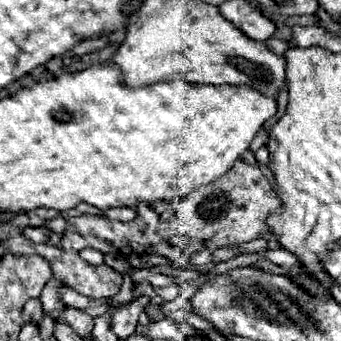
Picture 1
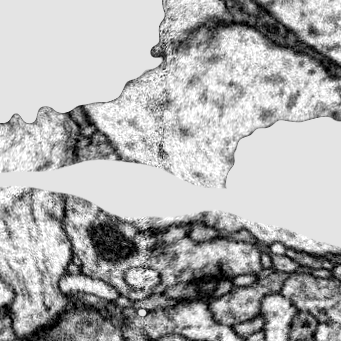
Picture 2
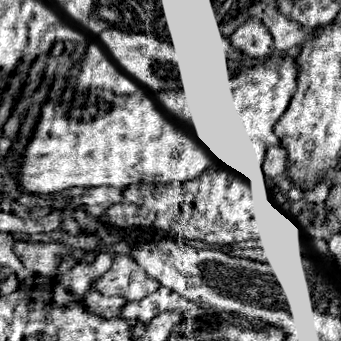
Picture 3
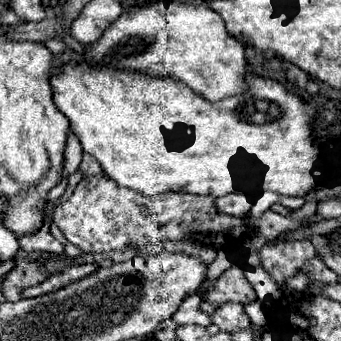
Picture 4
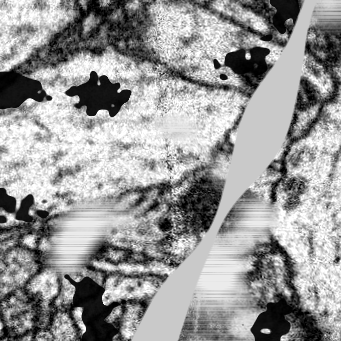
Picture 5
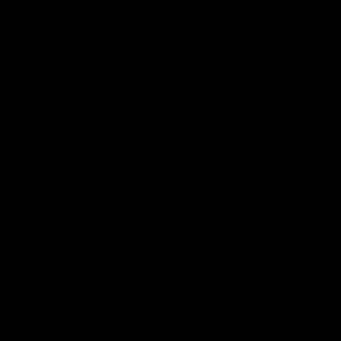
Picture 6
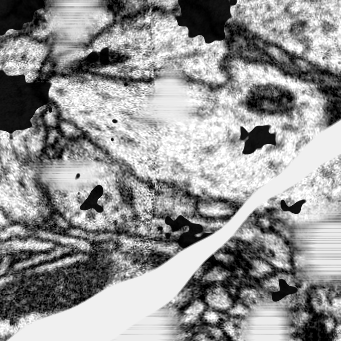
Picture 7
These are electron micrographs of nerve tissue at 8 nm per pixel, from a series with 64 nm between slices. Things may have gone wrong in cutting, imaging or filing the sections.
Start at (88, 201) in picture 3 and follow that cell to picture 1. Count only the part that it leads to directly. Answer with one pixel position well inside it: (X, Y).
(123, 215)

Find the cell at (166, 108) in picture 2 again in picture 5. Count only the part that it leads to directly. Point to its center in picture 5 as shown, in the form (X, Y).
(70, 136)

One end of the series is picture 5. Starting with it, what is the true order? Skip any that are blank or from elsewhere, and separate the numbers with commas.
5, 2, 1, 7, 4, 3

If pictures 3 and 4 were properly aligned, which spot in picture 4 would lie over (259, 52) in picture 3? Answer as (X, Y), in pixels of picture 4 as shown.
(89, 37)

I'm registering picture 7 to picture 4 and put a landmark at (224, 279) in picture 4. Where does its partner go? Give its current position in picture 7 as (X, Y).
(235, 291)

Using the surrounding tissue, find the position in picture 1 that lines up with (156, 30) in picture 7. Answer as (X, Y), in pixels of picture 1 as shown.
(177, 24)

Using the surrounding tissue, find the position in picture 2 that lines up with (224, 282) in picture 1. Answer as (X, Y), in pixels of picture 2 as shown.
(105, 316)

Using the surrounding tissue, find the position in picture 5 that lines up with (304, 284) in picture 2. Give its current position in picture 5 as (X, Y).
(11, 261)

